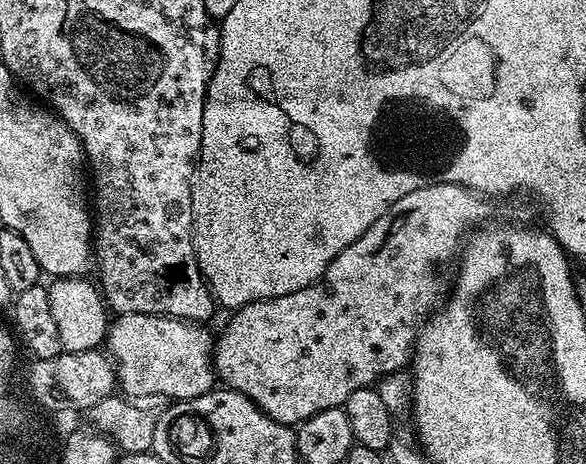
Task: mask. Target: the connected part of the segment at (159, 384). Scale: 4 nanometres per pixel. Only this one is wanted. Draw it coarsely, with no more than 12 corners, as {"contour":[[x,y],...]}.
{"contour":[[120,313],[107,352],[126,397],[214,391],[214,333]]}

